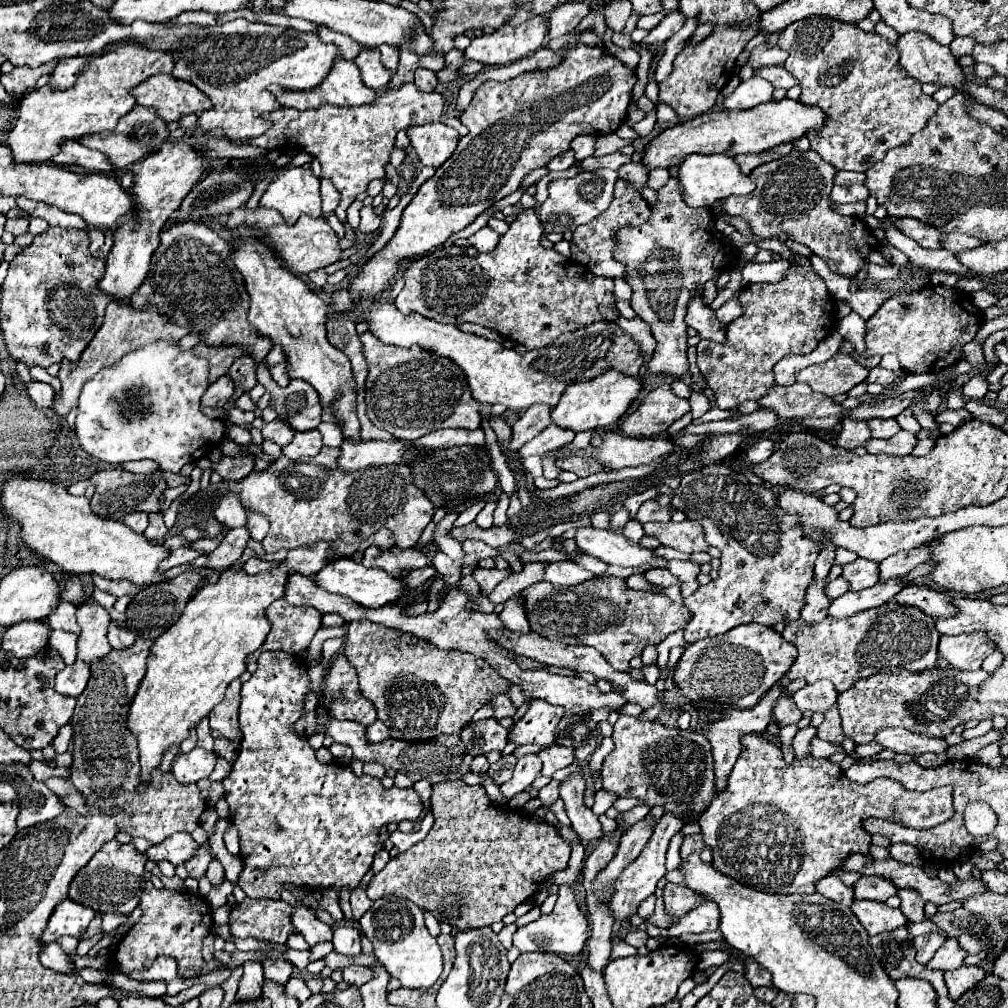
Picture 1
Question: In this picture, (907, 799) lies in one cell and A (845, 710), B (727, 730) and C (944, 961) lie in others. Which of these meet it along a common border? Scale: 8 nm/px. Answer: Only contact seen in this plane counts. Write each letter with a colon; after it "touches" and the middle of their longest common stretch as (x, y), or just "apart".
A: apart
B: touches (737, 757)
C: apart

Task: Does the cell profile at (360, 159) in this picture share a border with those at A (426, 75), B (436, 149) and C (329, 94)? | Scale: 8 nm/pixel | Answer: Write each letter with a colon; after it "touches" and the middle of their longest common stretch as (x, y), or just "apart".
A: touches (421, 89)
B: touches (424, 122)
C: touches (332, 105)

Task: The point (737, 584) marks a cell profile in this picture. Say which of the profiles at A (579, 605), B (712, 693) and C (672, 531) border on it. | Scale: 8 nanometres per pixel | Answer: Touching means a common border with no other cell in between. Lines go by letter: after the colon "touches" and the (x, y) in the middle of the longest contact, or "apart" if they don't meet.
A: touches (690, 613)
B: touches (729, 630)
C: touches (702, 529)

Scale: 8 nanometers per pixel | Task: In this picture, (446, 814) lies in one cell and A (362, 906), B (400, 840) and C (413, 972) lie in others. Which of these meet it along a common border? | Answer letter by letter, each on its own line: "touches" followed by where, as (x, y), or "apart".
A: touches (367, 895)
B: touches (425, 835)
C: touches (402, 897)

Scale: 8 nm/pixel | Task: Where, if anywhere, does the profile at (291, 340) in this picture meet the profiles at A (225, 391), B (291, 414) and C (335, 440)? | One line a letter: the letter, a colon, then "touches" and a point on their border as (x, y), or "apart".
A: apart
B: touches (312, 387)
C: touches (341, 430)

